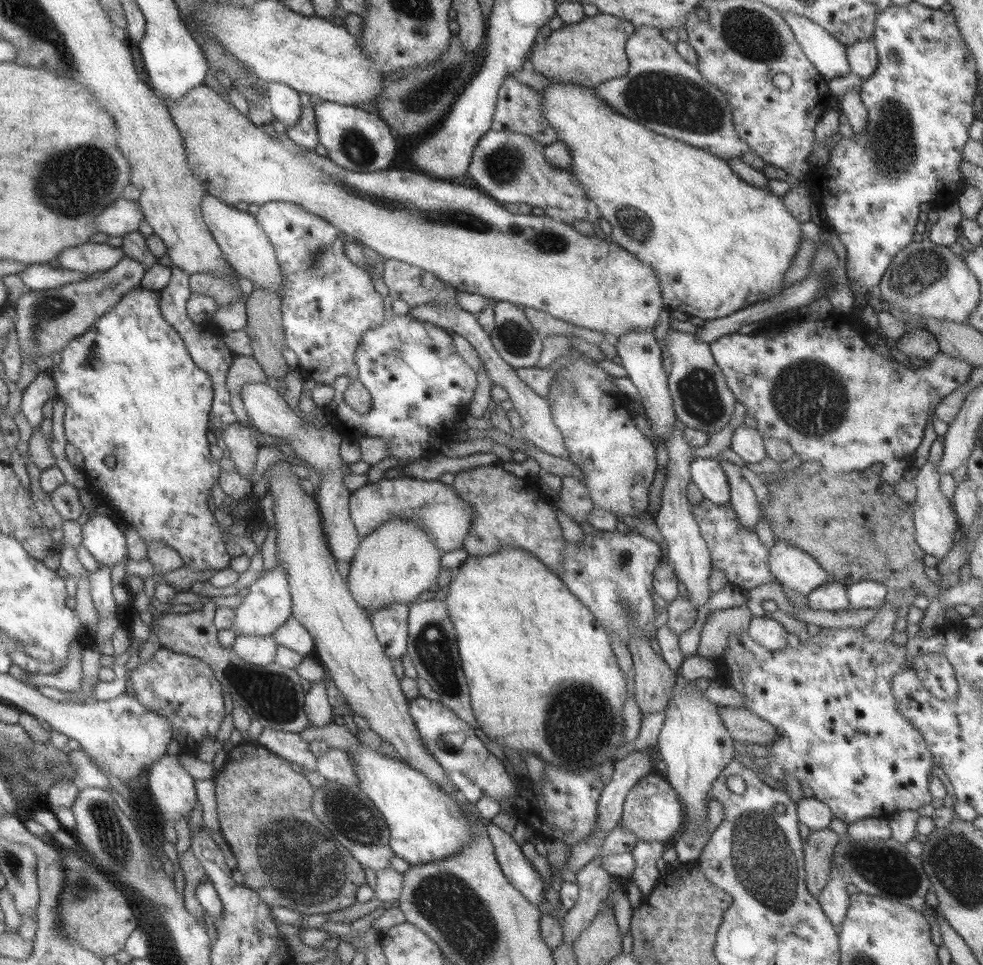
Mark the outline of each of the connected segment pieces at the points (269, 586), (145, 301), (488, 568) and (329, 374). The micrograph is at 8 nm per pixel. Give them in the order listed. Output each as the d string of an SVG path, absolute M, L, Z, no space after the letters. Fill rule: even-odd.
M278 562L270 573L262 575L251 584L249 594L235 609L235 621L232 629L238 635L272 635L291 617L292 598L286 571Z
M140 286L131 290L124 296L123 300L118 301L114 305L114 308L111 308L106 314L98 318L84 334L73 338L71 343L67 344L67 347L60 352L62 359L60 363L54 364L50 371L56 381L57 396L62 397L66 403L63 425L67 443L74 445L76 449L80 450L83 457L84 468L82 473L87 482L85 489L91 490L91 486L97 492L102 492L106 500L110 501L113 507L120 511L121 515L116 517L117 520L125 524L127 528L138 532L147 547L151 542L160 542L164 546L174 548L181 556L186 567L196 572L208 569L213 569L215 572L228 567L232 557L228 555L226 543L222 539L222 535L225 534L223 526L218 524L216 518L214 518L214 513L210 511L210 506L208 506L208 497L211 495L212 487L219 482L221 475L220 462L211 456L211 445L206 437L209 430L209 418L211 417L210 411L214 391L210 377L201 368L196 366L186 345L183 343L182 337L162 316L159 307L160 299L160 290L146 290ZM90 349L94 349L97 352L97 357L94 360L88 358L88 351ZM106 456L114 456L116 458L116 467L109 468L105 464Z
M501 546L488 556L468 556L465 562L454 570L445 601L449 606L449 613L457 632L459 655L468 681L471 707L482 734L494 742L498 742L501 746L519 752L520 750L532 752L532 754L540 756L543 761L546 760L546 763L549 762L570 772L600 766L603 762L616 760L615 752L625 742L623 710L629 693L626 677L618 664L608 632L600 626L590 609L570 593L556 572L551 571L534 554L525 549Z
M272 201L271 203L264 203L260 206L257 213L257 221L262 226L263 231L266 233L266 236L269 238L270 243L272 244L277 257L278 262L281 266L281 271L283 274L283 294L282 294L282 318L284 325L284 332L286 335L286 346L298 356L299 365L296 370L298 370L303 376L304 379L312 379L317 382L317 385L329 384L333 385L334 380L338 376L348 376L350 379L350 384L348 385L344 398L345 403L349 404L354 412L367 413L371 409L371 394L367 392L366 387L357 379L359 375L359 368L357 367L356 353L358 350L358 345L361 343L362 337L365 335L365 332L369 330L374 330L378 328L385 321L384 310L384 300L383 297L374 289L373 278L370 274L370 269L372 263L363 264L363 266L357 266L353 264L351 260L348 260L348 257L344 254L344 244L351 241L352 237L347 235L345 232L342 232L340 228L330 224L327 220L324 220L322 217L315 215L314 213L308 212L303 206L294 205L291 203L285 203L284 201Z

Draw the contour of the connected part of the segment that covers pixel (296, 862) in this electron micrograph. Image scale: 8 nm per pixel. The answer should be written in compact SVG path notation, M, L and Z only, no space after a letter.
M240 742L234 746L233 750L228 753L228 758L222 772L216 778L215 794L217 796L217 814L220 821L220 830L226 842L229 844L237 860L237 869L243 874L244 885L253 888L263 901L266 901L273 907L283 906L291 908L296 912L301 912L304 916L311 914L331 913L336 910L342 910L347 906L352 906L357 900L357 890L367 882L365 867L363 867L352 853L336 840L330 831L321 823L321 820L312 810L312 801L314 798L315 788L312 788L311 782L301 773L292 769L290 761L274 754L272 751L264 748L254 742Z

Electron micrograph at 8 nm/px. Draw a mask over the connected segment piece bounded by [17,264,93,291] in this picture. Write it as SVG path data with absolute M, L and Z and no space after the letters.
M46 264L28 265L17 275L22 279L26 290L50 290L55 289L69 282L82 280L93 274L82 274L67 268L52 268Z

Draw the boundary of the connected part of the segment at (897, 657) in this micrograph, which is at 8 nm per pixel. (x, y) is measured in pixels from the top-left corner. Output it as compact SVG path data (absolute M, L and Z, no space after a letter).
M820 627L820 633L816 637L810 636L810 642L800 644L800 647L790 647L787 645L782 650L776 650L772 652L767 648L764 648L761 644L758 644L751 636L749 631L741 632L741 634L731 634L729 638L726 650L722 656L713 660L719 667L726 667L729 670L730 677L726 678L726 671L719 671L718 680L725 682L736 688L736 690L744 696L745 707L751 710L754 714L757 714L764 722L772 724L779 732L779 738L772 744L764 744L772 752L771 756L767 759L770 761L768 767L766 767L767 774L774 777L776 780L780 780L784 783L784 774L794 775L799 779L800 784L806 783L815 794L815 797L822 802L825 802L833 812L836 818L840 818L848 825L856 822L857 820L866 820L870 817L889 817L890 814L899 810L917 810L920 806L931 804L933 799L932 793L929 789L929 774L933 767L933 754L925 743L924 737L900 712L897 700L893 695L892 679L895 674L903 672L905 669L914 669L919 681L927 688L932 695L942 699L943 701L952 701L959 691L959 684L955 670L950 664L950 661L942 653L930 653L922 652L916 656L907 656L905 647L898 647L891 639L884 642L878 642L876 640L868 640L863 634L864 628L822 628Z

